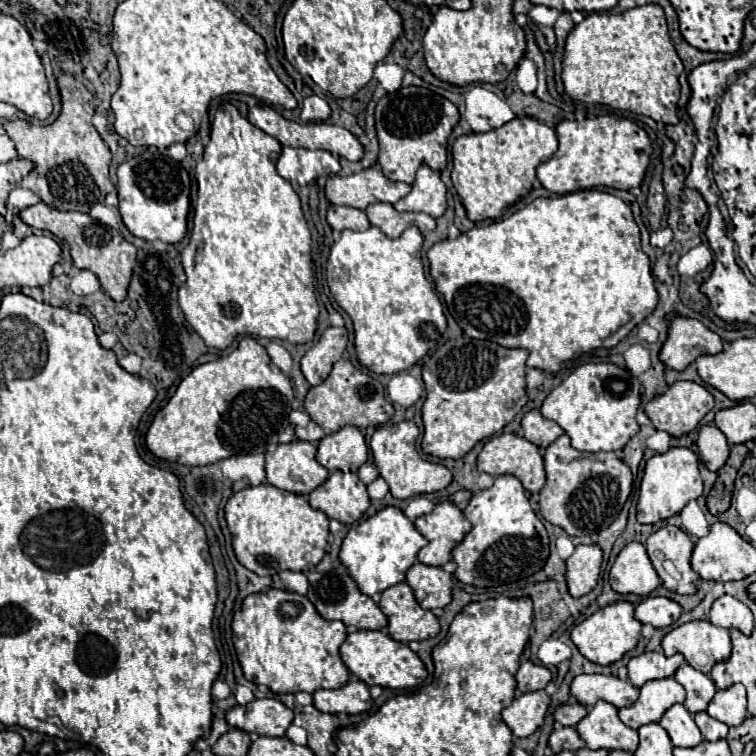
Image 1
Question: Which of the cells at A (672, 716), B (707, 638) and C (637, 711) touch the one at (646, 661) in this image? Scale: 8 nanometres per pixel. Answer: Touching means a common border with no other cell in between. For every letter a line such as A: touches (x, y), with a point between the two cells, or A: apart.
A: apart
B: touches (673, 654)
C: touches (655, 679)

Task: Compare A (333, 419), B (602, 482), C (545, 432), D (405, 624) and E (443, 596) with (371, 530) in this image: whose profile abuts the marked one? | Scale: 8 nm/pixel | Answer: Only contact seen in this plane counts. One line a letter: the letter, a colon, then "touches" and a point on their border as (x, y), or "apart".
A: apart
B: apart
C: apart
D: touches (393, 584)
E: touches (407, 570)

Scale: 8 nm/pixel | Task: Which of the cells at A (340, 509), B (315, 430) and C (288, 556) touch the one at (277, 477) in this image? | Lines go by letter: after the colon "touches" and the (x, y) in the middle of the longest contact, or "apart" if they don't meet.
A: touches (320, 484)
B: touches (305, 440)
C: touches (285, 490)

